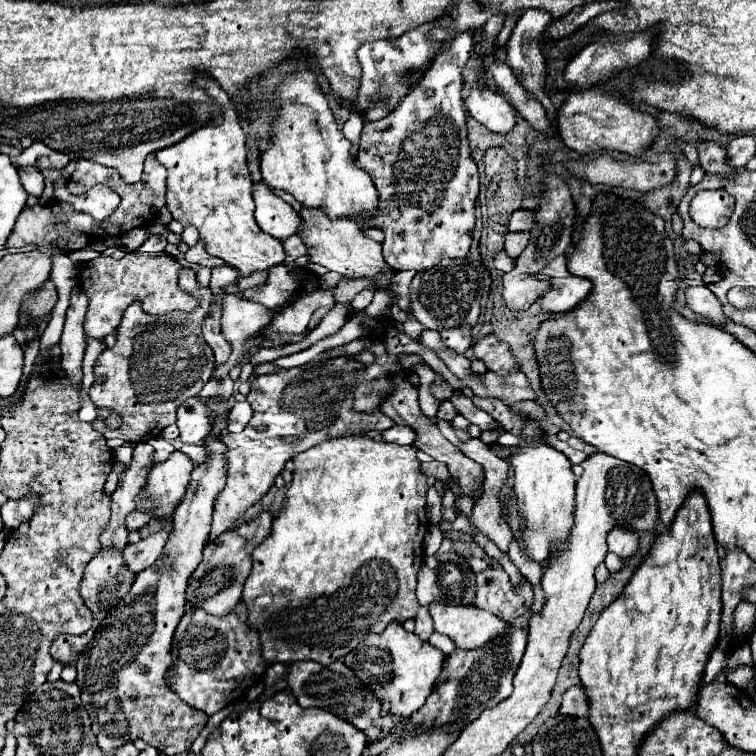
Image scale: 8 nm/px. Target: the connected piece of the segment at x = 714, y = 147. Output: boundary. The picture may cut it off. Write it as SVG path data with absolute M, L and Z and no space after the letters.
M699 142L697 144L697 150L699 150L699 162L701 162L701 168L707 172L707 174L719 174L723 178L733 178L735 174L735 168L731 168L727 164L727 156L725 156L725 148L721 148L719 144L715 142Z

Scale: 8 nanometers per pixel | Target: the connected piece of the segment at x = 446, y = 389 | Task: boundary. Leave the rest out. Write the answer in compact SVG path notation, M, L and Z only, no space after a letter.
M437 376L437 378L435 378L435 382L431 384L431 392L433 392L433 394L437 394L437 398L439 398L439 400L447 400L447 398L451 396L451 386L449 386L441 376Z

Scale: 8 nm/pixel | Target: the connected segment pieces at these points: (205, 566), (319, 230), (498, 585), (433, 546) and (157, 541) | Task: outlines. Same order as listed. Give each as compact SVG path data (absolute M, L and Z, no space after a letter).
M263 512L259 518L247 524L241 524L233 532L221 534L217 540L209 542L203 548L203 560L199 568L193 572L189 580L189 588L187 588L187 600L195 608L203 608L205 612L213 616L229 614L231 608L235 608L235 604L241 600L243 584L251 572L251 564L253 564L251 552L255 546L259 546L269 536L271 522L273 522L273 516L269 512Z
M303 208L299 216L303 220L303 228L297 234L305 242L307 256L311 262L323 264L345 278L375 278L375 290L389 290L393 304L395 292L391 290L391 278L395 276L395 270L383 260L379 242L365 236L353 220L329 220L323 212L309 208Z
M489 568L485 572L477 574L477 596L475 596L475 606L493 612L501 620L515 620L523 616L533 604L533 586L529 582L523 582L521 586L511 586L509 576L503 568Z
M431 526L427 536L425 536L425 554L435 554L443 542L443 532L439 526Z
M163 530L139 540L137 544L127 544L127 548L123 550L123 558L125 558L125 564L131 568L131 572L139 574L141 570L153 566L155 560L161 556L167 538L169 538L169 532Z

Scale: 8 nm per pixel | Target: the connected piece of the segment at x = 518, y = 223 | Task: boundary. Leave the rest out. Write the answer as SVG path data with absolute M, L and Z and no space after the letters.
M517 210L509 220L511 232L529 232L535 226L535 212L533 210Z

